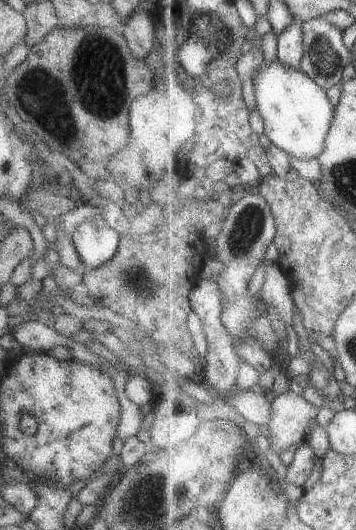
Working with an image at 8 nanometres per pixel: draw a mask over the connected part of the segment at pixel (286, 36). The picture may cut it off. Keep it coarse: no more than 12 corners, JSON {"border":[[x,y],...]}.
{"border":[[301,18],[278,37],[278,58],[301,70],[303,24]]}

